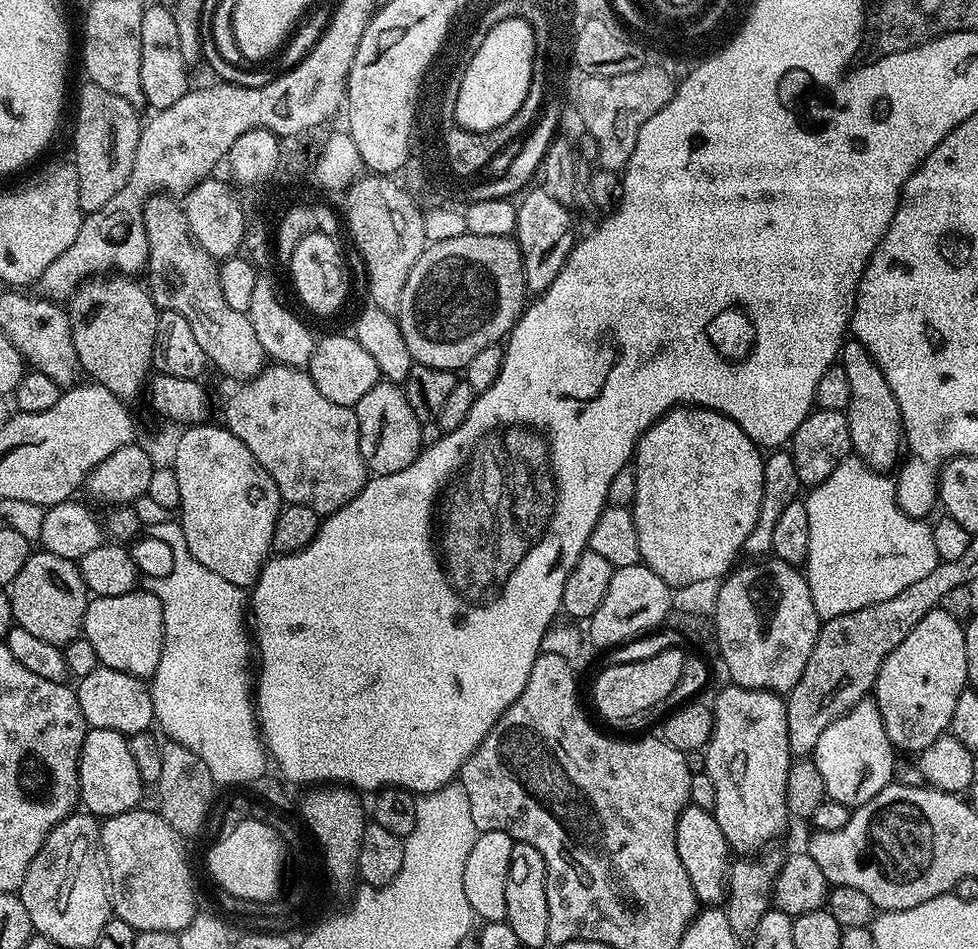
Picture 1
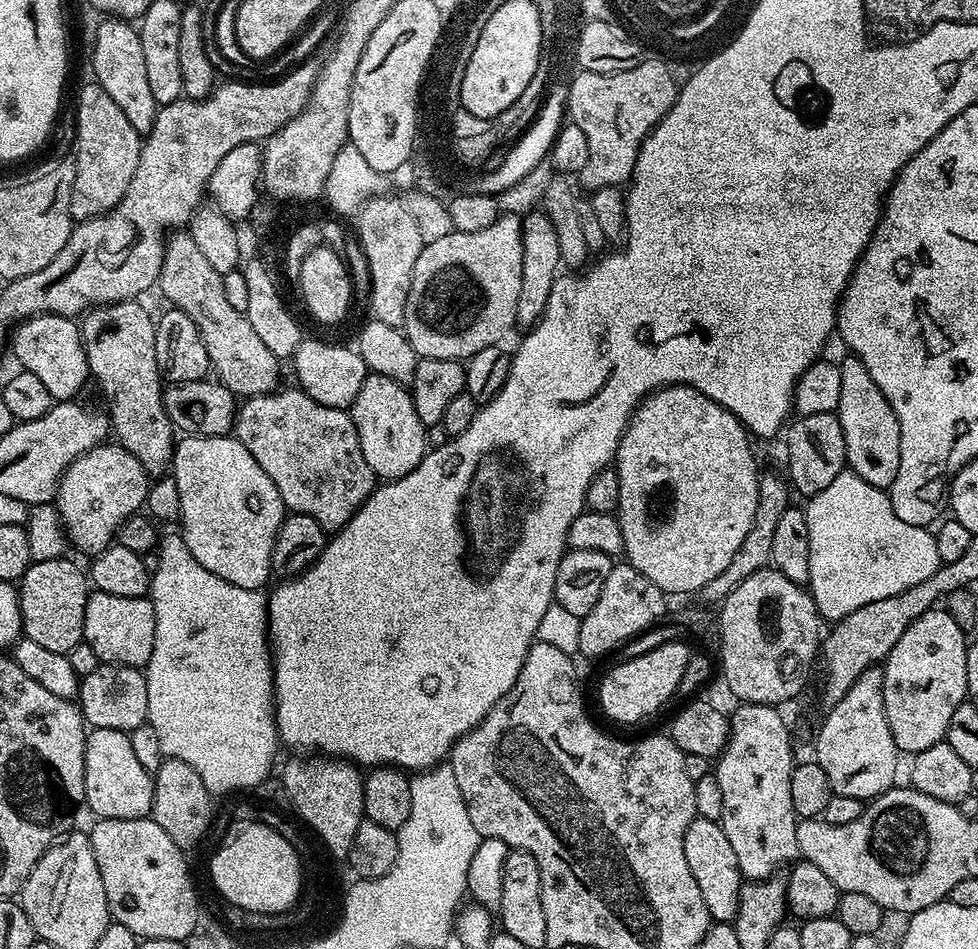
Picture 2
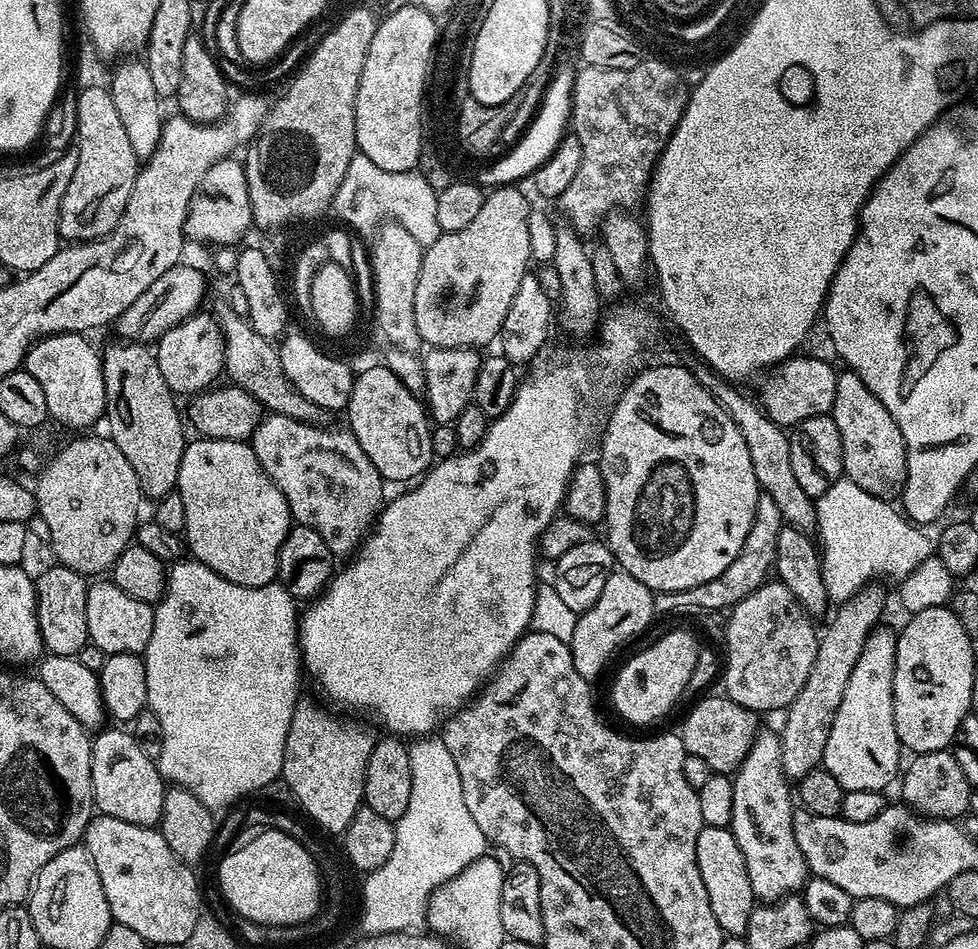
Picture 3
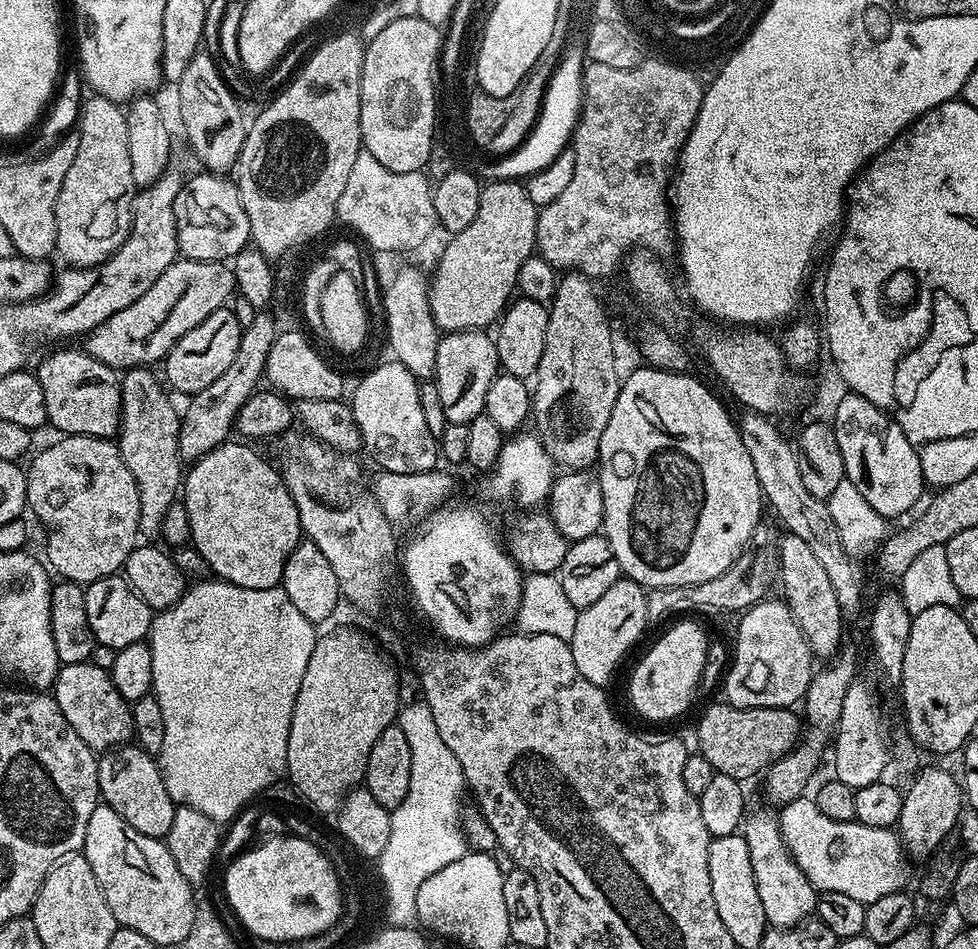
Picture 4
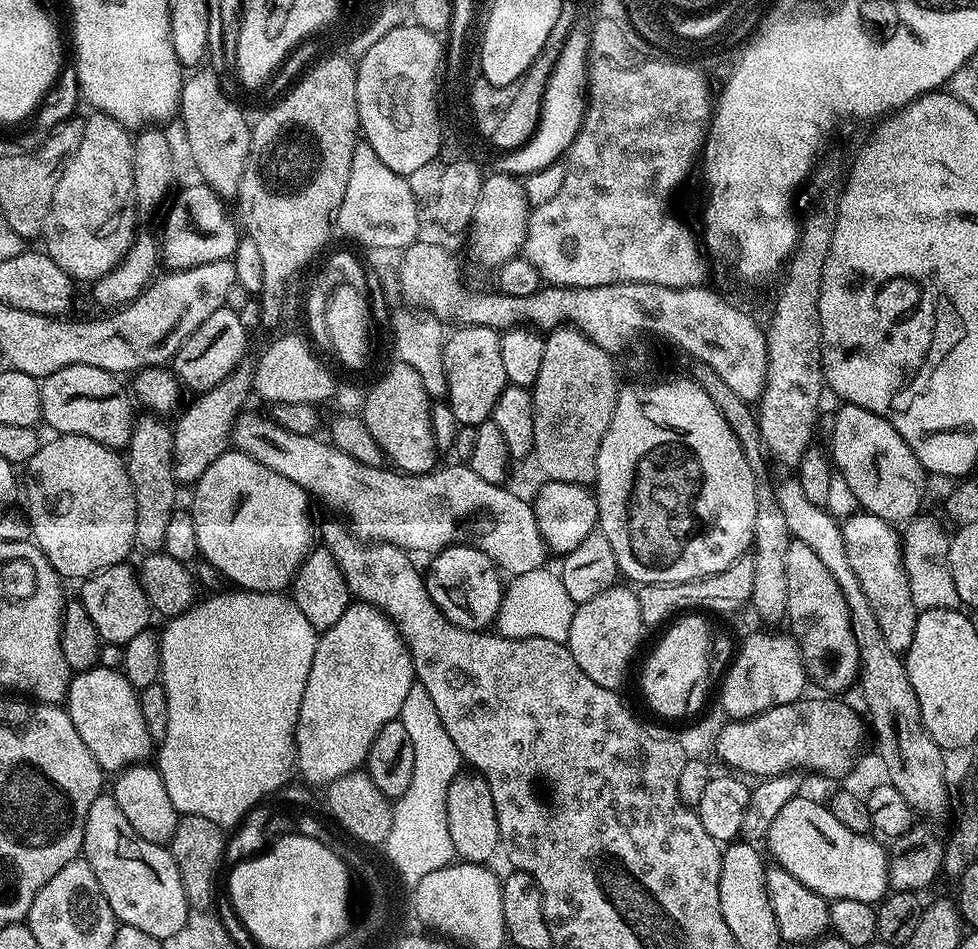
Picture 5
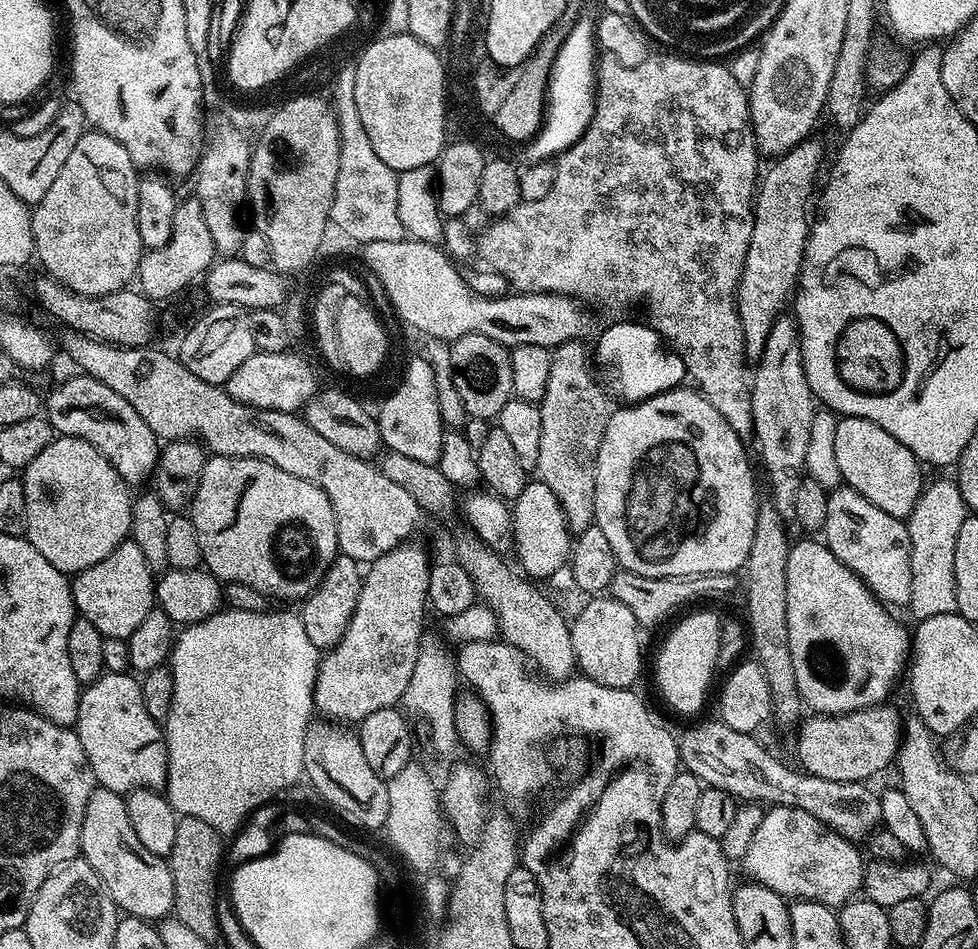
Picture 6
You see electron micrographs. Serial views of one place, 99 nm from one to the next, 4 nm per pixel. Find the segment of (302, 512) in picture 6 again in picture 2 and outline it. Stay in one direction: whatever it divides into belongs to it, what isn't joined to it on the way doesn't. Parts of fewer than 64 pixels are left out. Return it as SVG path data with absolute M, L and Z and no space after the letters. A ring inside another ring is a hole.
M185 435L180 439L174 444L170 474L176 479L178 498L182 498L179 523L184 524L182 535L190 554L194 554L210 574L218 574L218 578L226 578L226 582L234 582L234 586L263 589L268 576L273 575L272 551L286 515L278 486L270 482L270 474L258 466L254 454L250 454L235 435Z

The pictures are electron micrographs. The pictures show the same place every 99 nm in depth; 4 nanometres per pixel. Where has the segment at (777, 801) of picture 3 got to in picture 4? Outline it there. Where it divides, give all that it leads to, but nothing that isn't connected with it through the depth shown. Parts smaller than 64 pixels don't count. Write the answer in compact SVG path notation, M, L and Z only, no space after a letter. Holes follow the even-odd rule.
M771 807L756 808L747 813L742 825L746 846L750 846L750 866L754 869L754 883L762 901L762 910L773 928L792 928L815 913L818 889L802 874L802 866L790 854L782 838L777 813Z

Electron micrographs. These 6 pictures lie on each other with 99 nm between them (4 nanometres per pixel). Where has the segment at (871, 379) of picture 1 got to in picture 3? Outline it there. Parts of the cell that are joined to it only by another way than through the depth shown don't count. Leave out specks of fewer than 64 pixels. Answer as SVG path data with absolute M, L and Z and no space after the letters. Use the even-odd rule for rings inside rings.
M844 370L837 375L834 406L830 414L838 426L838 434L842 434L844 476L862 486L866 494L874 494L880 500L892 502L895 496L896 499L903 497L908 481L908 447L902 438L902 430L898 430L898 422L894 422L890 410L878 402L876 395L866 386L866 382L862 382L862 378L858 378L856 372Z

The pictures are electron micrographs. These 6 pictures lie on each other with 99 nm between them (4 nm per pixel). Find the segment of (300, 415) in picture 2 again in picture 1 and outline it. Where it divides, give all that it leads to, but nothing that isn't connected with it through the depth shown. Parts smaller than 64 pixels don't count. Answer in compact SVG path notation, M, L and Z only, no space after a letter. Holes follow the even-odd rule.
M269 363L257 376L243 381L237 388L240 389L228 400L223 423L244 443L246 450L258 458L262 470L274 478L274 486L278 486L284 504L310 506L310 510L323 518L337 512L364 489L370 473L358 446L355 407L347 408L338 406L338 402L330 402L330 398L314 386L312 377L304 368L293 368L290 364Z

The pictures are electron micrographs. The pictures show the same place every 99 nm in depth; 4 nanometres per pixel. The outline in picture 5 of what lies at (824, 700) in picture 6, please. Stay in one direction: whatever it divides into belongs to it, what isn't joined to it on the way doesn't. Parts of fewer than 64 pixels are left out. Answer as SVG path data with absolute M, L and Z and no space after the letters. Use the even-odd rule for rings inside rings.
M792 540L787 551L786 579L789 586L789 604L786 624L789 624L791 635L800 646L800 657L804 663L804 673L813 685L825 688L828 694L844 694L848 687L857 683L860 675L860 654L856 638L852 633L852 618L842 590L838 590L838 582L822 566L818 554L806 546L806 542Z

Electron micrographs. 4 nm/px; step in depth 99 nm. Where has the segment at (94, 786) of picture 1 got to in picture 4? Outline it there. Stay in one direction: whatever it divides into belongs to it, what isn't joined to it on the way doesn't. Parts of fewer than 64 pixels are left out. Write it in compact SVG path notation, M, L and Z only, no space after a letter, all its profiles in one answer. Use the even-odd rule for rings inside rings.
M132 742L109 748L98 760L98 782L101 801L130 822L138 834L146 834L155 840L165 839L178 805L170 798L159 763L152 755Z

